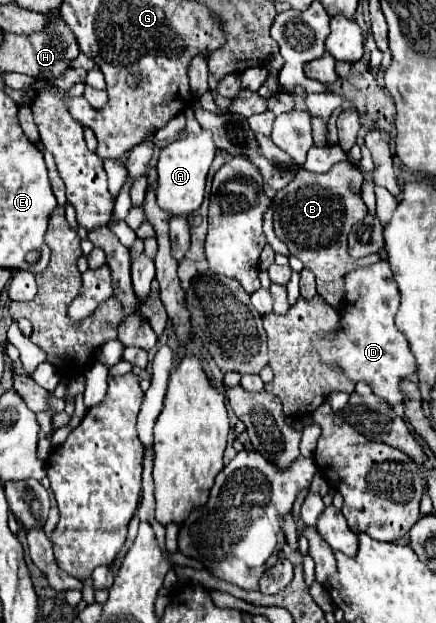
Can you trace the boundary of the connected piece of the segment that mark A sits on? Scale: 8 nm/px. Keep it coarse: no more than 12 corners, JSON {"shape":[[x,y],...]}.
{"shape":[[212,134],[178,138],[158,158],[156,202],[188,216],[204,200]]}

